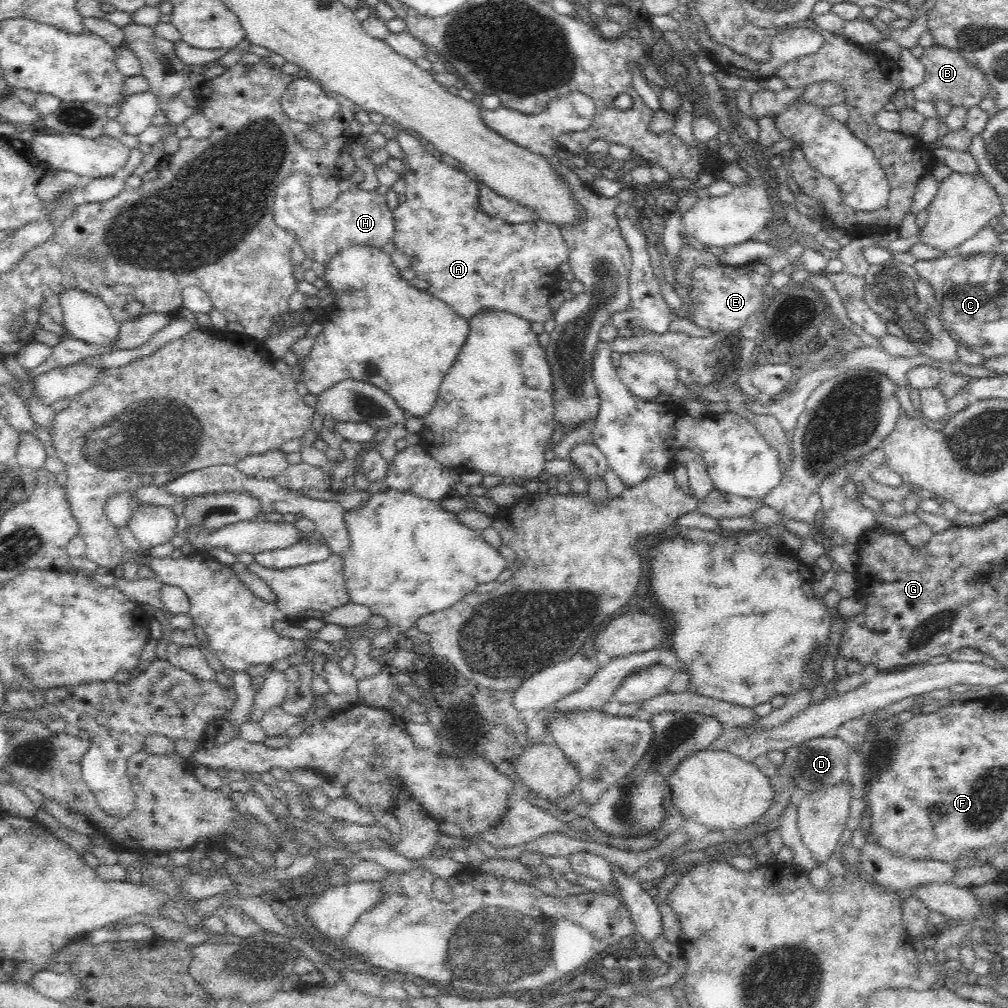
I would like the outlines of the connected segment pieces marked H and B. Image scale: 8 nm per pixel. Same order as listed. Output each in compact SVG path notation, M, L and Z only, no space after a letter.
M292 173L275 190L275 224L294 235L306 258L326 266L342 251L351 246L383 249L392 242L395 231L393 212L386 204L386 198L377 191L370 192L354 186L340 192L338 198L326 208L314 208L308 190L308 175Z
M938 45L926 47L919 60L925 66L926 73L923 83L913 91L916 101L934 103L934 105L945 102L952 108L970 110L979 106L987 98L988 91L992 89L986 76L954 50Z

